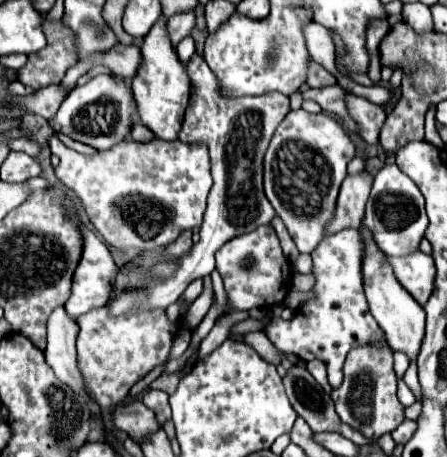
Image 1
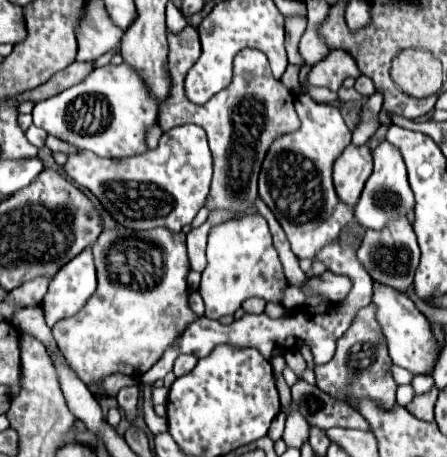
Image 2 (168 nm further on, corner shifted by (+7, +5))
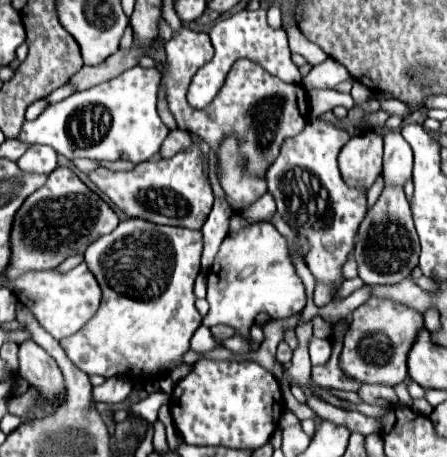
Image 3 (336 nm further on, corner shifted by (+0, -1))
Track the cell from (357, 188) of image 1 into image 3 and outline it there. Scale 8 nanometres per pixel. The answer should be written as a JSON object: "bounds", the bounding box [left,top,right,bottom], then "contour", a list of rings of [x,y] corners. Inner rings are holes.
{"bounds":[339,130,383,188],"contour":[[[377,130],[353,136],[339,154],[339,168],[349,186],[369,188],[381,172],[383,138]]]}

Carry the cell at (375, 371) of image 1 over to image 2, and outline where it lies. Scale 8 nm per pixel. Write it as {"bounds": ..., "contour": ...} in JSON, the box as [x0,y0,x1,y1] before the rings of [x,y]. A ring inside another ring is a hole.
{"bounds":[314,306,396,410],"contour":[[[374,306],[362,308],[348,332],[338,340],[334,358],[324,366],[314,366],[316,386],[336,400],[346,400],[350,408],[358,408],[362,398],[372,398],[382,410],[390,410],[396,404],[396,382],[390,376],[390,356],[386,350],[386,340],[374,318]]]}

